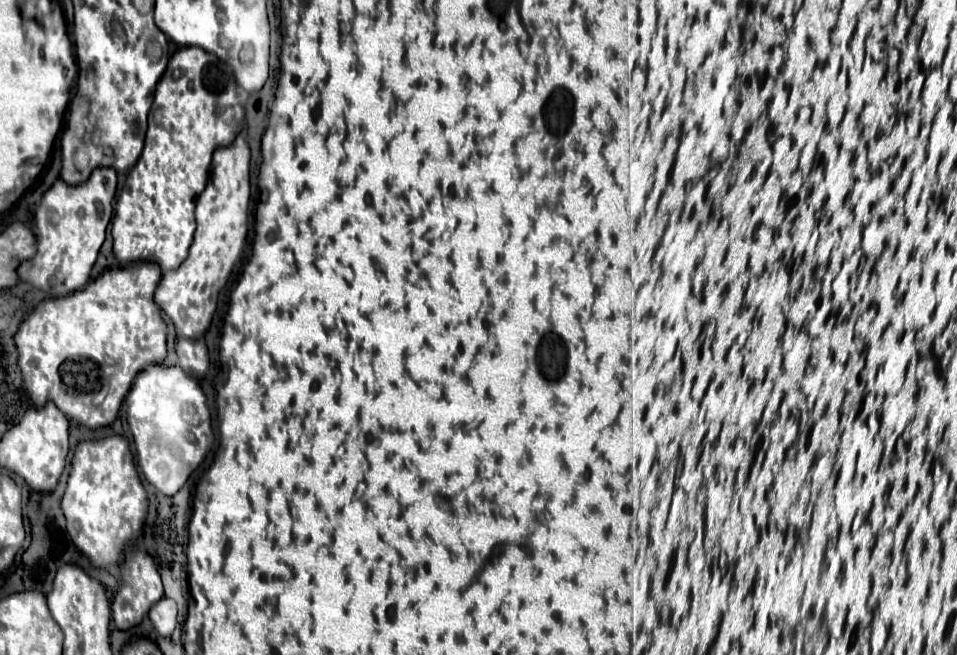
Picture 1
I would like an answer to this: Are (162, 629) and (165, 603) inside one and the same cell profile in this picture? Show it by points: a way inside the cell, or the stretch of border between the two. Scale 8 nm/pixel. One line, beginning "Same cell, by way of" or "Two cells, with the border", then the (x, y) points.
Same cell, by way of (167, 616)

